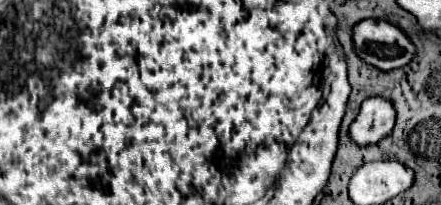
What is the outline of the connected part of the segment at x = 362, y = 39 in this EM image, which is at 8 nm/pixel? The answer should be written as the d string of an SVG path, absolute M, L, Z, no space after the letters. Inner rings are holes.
M362 19L352 27L352 43L356 55L382 71L404 67L416 55L414 43L382 19Z

